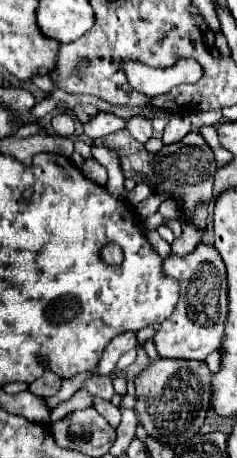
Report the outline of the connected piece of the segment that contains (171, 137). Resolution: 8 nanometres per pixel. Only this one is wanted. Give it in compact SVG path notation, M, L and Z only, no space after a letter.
M172 114L168 126L164 128L164 144L174 144L180 142L188 132L192 130L190 126L190 116L188 114Z

